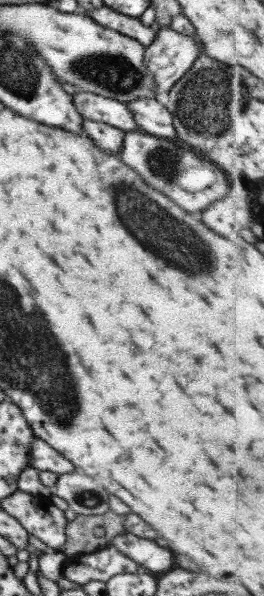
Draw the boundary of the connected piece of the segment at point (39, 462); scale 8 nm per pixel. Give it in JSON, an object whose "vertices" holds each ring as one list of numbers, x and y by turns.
{"vertices":[[36,438,32,443,34,444,28,450,28,457,30,457,29,467,36,469,38,472,50,471,59,475,77,471,69,459,59,454,56,449,42,441,42,439]]}

